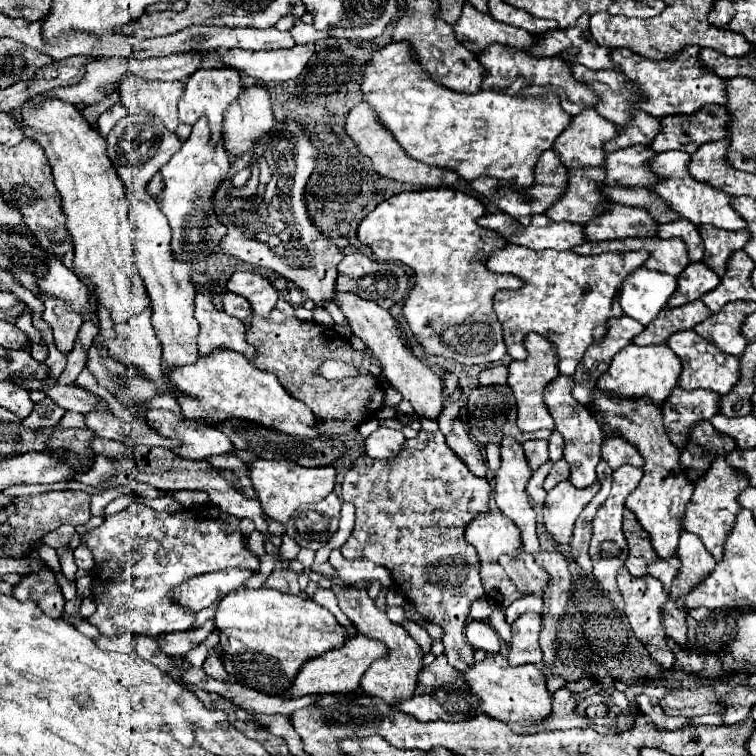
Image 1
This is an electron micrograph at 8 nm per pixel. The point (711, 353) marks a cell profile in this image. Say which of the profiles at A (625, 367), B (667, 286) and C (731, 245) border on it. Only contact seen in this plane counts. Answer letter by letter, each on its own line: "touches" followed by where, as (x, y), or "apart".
A: touches (678, 359)
B: apart
C: apart

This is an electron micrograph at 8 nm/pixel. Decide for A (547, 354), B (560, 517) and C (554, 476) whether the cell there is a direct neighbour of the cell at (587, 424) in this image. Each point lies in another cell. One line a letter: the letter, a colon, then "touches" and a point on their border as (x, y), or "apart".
A: touches (546, 404)
B: touches (580, 488)
C: touches (567, 466)

